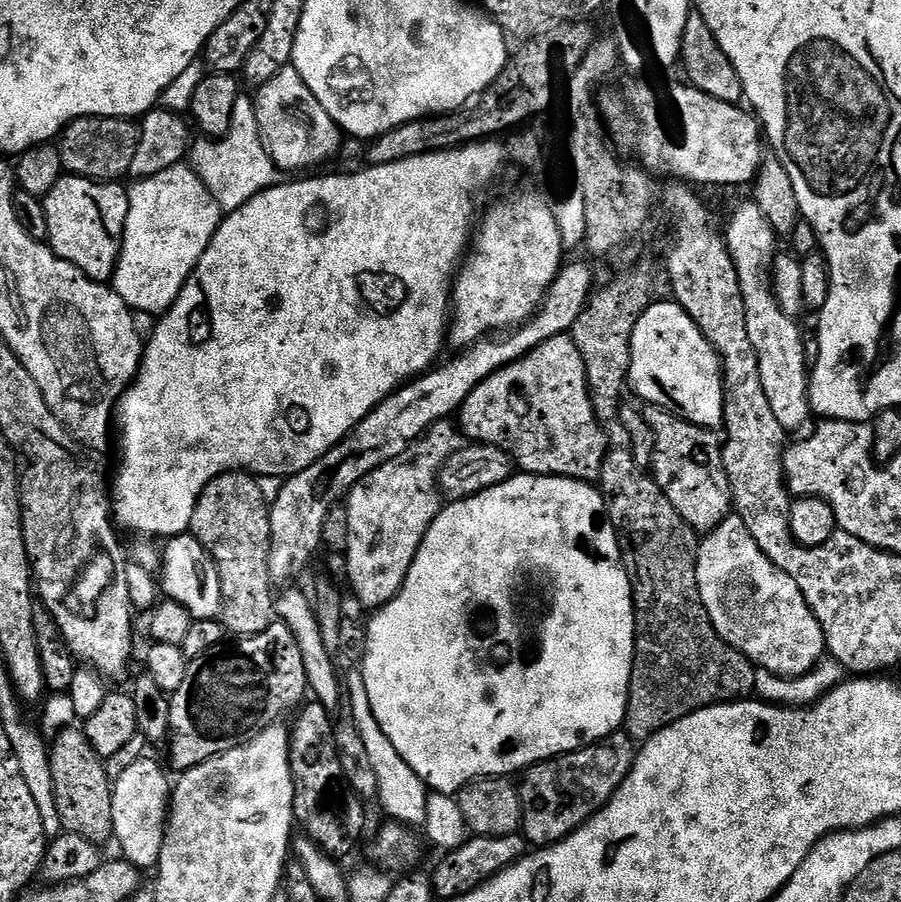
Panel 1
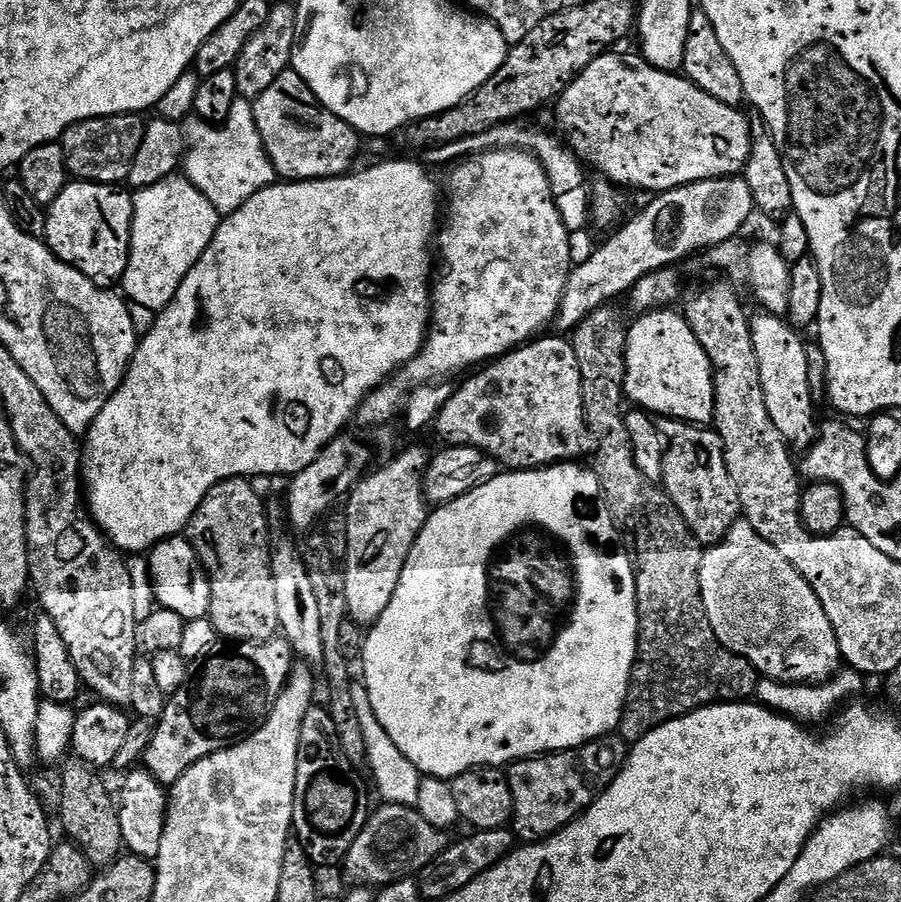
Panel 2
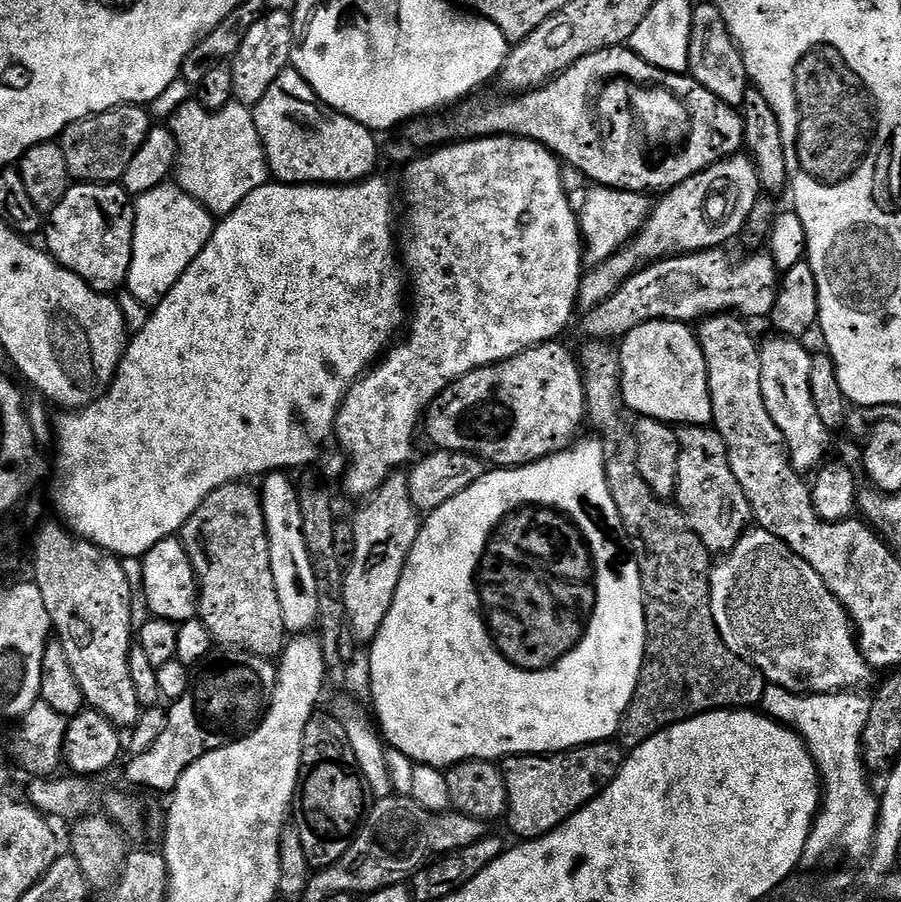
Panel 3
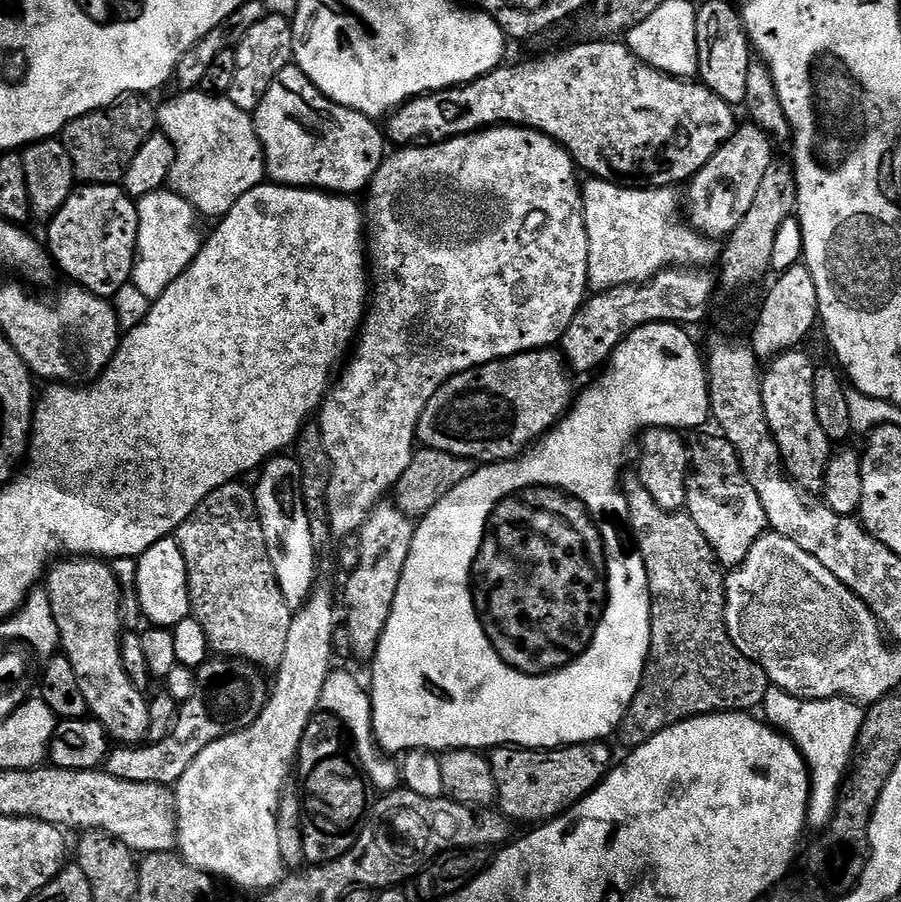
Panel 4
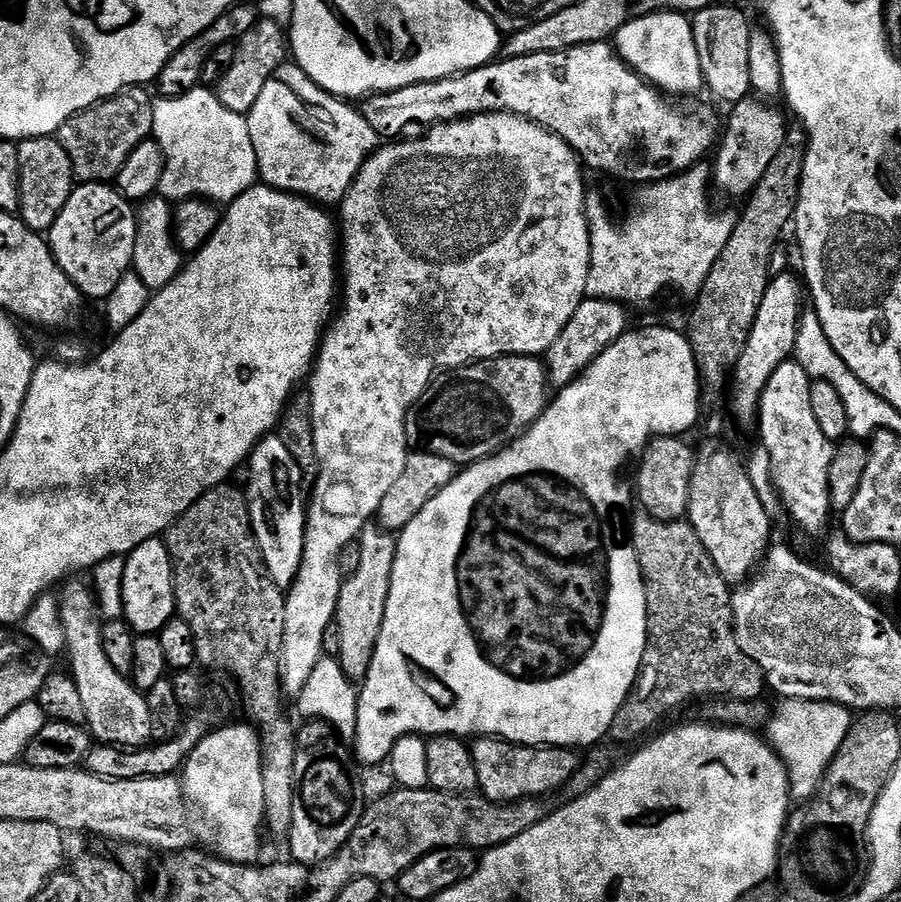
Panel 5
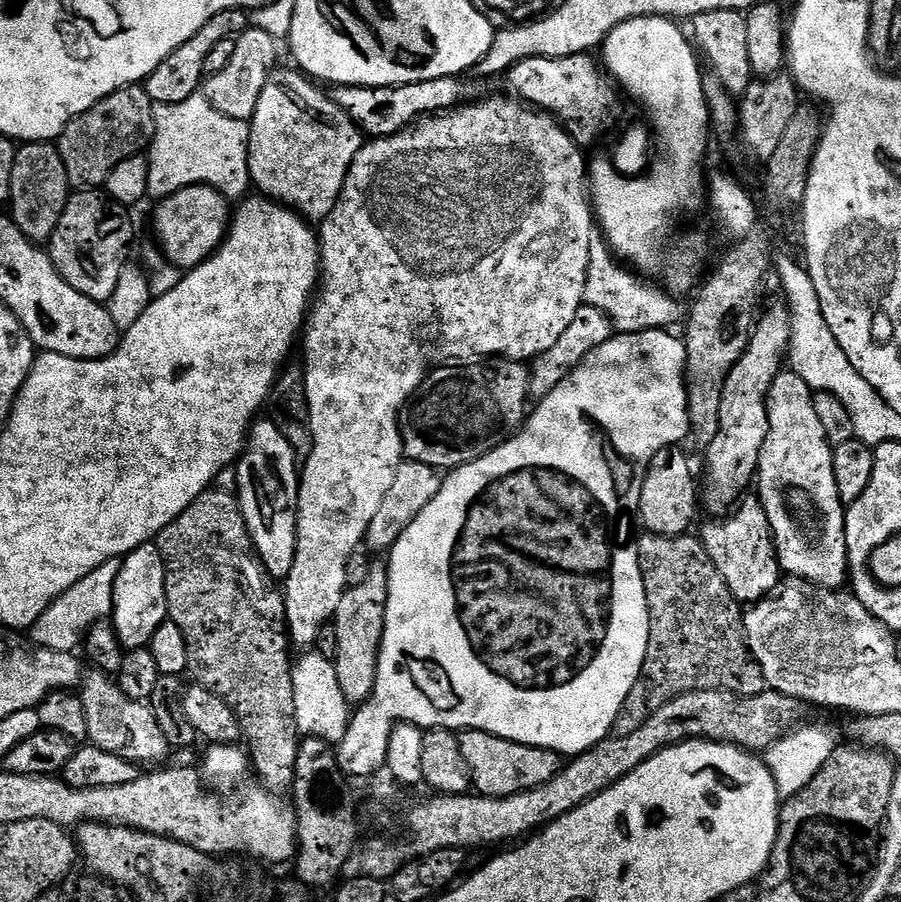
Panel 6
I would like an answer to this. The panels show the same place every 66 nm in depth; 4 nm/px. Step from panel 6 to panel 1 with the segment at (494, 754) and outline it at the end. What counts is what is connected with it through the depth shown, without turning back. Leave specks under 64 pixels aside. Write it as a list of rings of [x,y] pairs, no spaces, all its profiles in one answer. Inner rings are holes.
[[[617,730],[596,744],[533,764],[518,780],[524,839],[536,848],[549,848],[578,830],[593,814],[608,805],[618,786],[622,786],[630,774],[637,751],[637,741],[627,732]]]

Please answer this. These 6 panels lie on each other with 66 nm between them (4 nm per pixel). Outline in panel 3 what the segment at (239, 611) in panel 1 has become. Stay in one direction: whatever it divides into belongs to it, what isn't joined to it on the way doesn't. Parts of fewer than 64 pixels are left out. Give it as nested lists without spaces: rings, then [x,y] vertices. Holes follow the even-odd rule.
[[[247,482],[227,484],[218,490],[214,490],[204,499],[202,506],[198,506],[198,510],[194,510],[194,514],[190,514],[190,518],[184,523],[182,539],[184,541],[186,554],[190,558],[190,562],[196,571],[196,582],[198,585],[198,619],[206,626],[206,630],[210,630],[213,641],[220,646],[241,648],[244,652],[253,652],[259,656],[269,658],[279,657],[280,653],[284,651],[286,631],[282,622],[282,606],[278,602],[278,590],[274,590],[274,574],[270,570],[270,542],[268,541],[268,531],[266,530],[266,522],[264,521],[264,511],[260,505],[259,491],[252,489]]]

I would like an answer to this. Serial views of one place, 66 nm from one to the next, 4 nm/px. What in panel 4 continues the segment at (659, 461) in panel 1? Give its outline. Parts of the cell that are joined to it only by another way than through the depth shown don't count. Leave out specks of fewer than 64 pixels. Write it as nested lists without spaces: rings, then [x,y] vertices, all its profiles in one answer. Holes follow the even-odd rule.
[[[719,434],[691,445],[684,508],[702,532],[702,538],[712,547],[712,555],[728,570],[740,565],[750,546],[768,528],[762,502],[758,502],[758,494],[748,485],[734,446]]]

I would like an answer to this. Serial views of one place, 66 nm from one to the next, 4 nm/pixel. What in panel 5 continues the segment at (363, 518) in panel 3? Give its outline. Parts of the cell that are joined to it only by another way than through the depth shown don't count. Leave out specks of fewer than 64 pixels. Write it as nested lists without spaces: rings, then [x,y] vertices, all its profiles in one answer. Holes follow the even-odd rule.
[[[369,526],[360,533],[358,541],[361,544],[362,562],[355,574],[345,579],[334,621],[339,627],[342,641],[338,659],[342,670],[353,682],[362,682],[368,677],[368,671],[374,662],[374,650],[378,646],[386,614],[386,598],[390,594],[397,537],[379,526]]]

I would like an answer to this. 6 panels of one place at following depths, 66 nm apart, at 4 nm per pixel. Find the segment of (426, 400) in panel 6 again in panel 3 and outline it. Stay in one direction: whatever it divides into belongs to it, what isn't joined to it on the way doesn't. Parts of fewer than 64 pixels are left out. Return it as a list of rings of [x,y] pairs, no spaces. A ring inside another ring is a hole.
[[[560,342],[537,344],[509,360],[487,364],[484,368],[460,376],[428,406],[422,428],[428,431],[437,449],[446,452],[469,452],[496,468],[520,468],[555,452],[561,452],[577,439],[576,431],[586,420],[584,378],[577,357]]]

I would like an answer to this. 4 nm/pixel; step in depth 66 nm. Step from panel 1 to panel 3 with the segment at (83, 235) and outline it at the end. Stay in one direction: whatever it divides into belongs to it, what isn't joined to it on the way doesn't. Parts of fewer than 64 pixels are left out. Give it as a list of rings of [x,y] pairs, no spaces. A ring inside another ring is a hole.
[[[73,183],[46,220],[47,251],[66,270],[78,274],[95,292],[115,293],[125,287],[132,261],[136,225],[133,197],[119,183]]]

